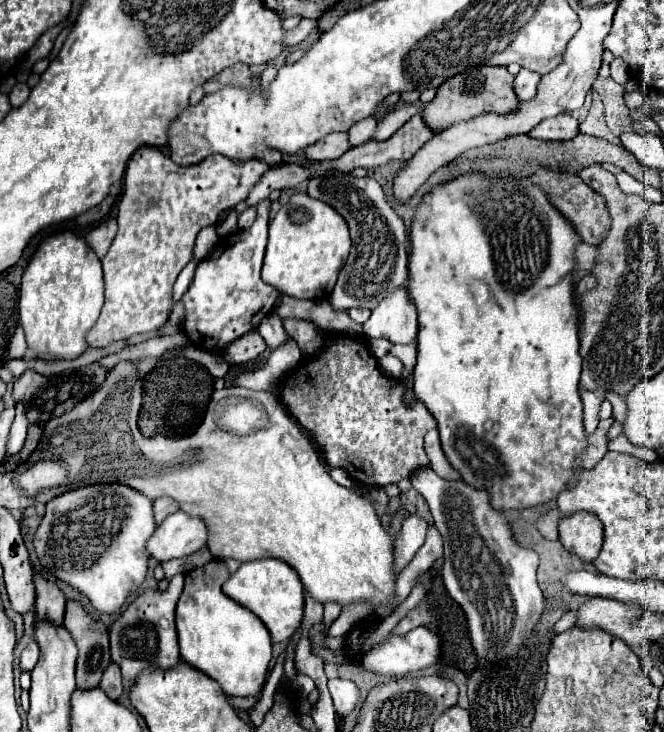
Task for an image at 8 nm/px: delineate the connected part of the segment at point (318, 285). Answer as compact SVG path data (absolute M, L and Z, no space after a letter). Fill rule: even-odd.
M294 194L290 202L284 204L270 220L262 280L286 296L302 300L328 298L336 284L338 272L346 262L350 246L350 232L338 212L308 194Z

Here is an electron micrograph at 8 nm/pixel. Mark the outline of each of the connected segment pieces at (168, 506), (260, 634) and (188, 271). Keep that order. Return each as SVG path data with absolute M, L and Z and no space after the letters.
M158 498L158 500L154 500L154 518L156 518L156 522L160 524L166 516L170 516L170 514L174 514L174 512L178 512L180 510L180 506L172 500L172 498Z
M220 560L186 572L184 592L176 606L180 658L216 680L226 696L256 698L268 678L272 640L266 626L250 610L242 608L220 590L228 576L228 568Z
M192 260L178 276L176 284L174 284L174 302L178 302L182 298L182 294L188 290L192 278L194 278L194 272L196 272L196 266L198 266L198 260Z

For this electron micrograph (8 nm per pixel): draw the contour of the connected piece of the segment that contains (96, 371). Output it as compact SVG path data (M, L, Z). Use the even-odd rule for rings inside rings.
M98 362L80 368L78 370L66 370L62 374L54 374L54 376L42 376L34 370L26 370L16 382L14 382L14 390L12 396L16 402L22 402L26 406L26 416L28 416L28 424L42 424L48 418L44 416L56 416L58 412L70 412L76 404L80 404L86 396L90 396L92 392L98 390L98 386L104 384L108 376L108 370L102 368ZM64 408L64 410L62 410Z

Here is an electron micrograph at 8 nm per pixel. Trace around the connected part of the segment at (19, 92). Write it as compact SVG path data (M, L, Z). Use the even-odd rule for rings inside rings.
M16 84L10 92L10 104L12 106L22 106L28 100L28 94L30 94L28 84Z

